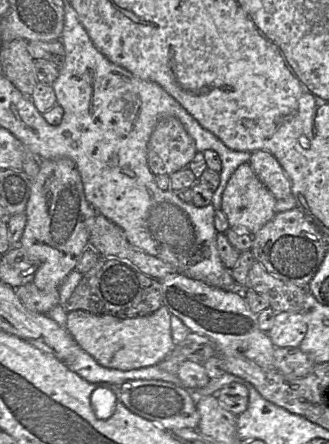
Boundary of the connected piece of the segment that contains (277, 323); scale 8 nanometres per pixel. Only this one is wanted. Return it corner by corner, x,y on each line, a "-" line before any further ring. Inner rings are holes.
276,313
274,324
267,333
275,348
299,348
307,333
307,323
301,313

